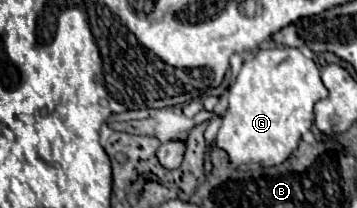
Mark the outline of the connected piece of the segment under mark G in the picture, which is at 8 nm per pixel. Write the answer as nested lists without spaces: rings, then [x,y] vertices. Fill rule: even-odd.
[[[260,49],[252,59],[244,61],[228,93],[228,109],[222,115],[216,143],[230,155],[232,165],[246,161],[262,167],[278,165],[298,147],[302,133],[312,127],[314,101],[324,97],[326,87],[320,81],[320,71],[300,49]]]

